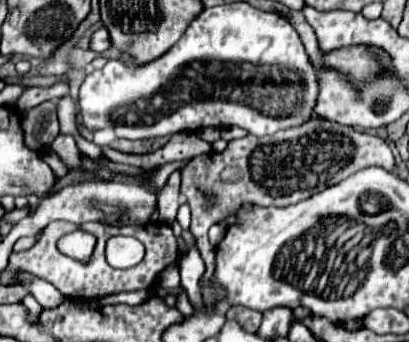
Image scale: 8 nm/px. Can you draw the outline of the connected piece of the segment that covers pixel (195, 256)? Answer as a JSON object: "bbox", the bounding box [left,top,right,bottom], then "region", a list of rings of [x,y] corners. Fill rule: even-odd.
{"bbox":[180,246,205,309],"region":[[[193,246],[186,257],[183,257],[180,261],[180,278],[181,286],[185,288],[189,301],[195,309],[204,307],[199,280],[205,270],[205,263],[199,250],[196,246]]]}

